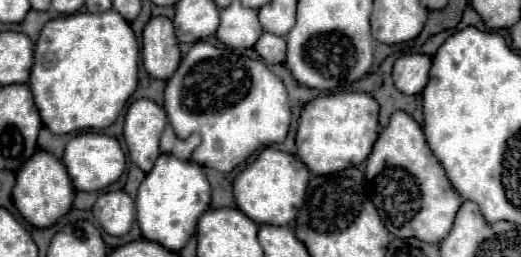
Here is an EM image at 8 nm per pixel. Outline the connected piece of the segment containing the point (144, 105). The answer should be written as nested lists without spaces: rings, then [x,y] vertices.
[[[138,99],[128,107],[124,139],[132,161],[148,173],[160,155],[158,141],[166,127],[166,111],[150,99]]]

